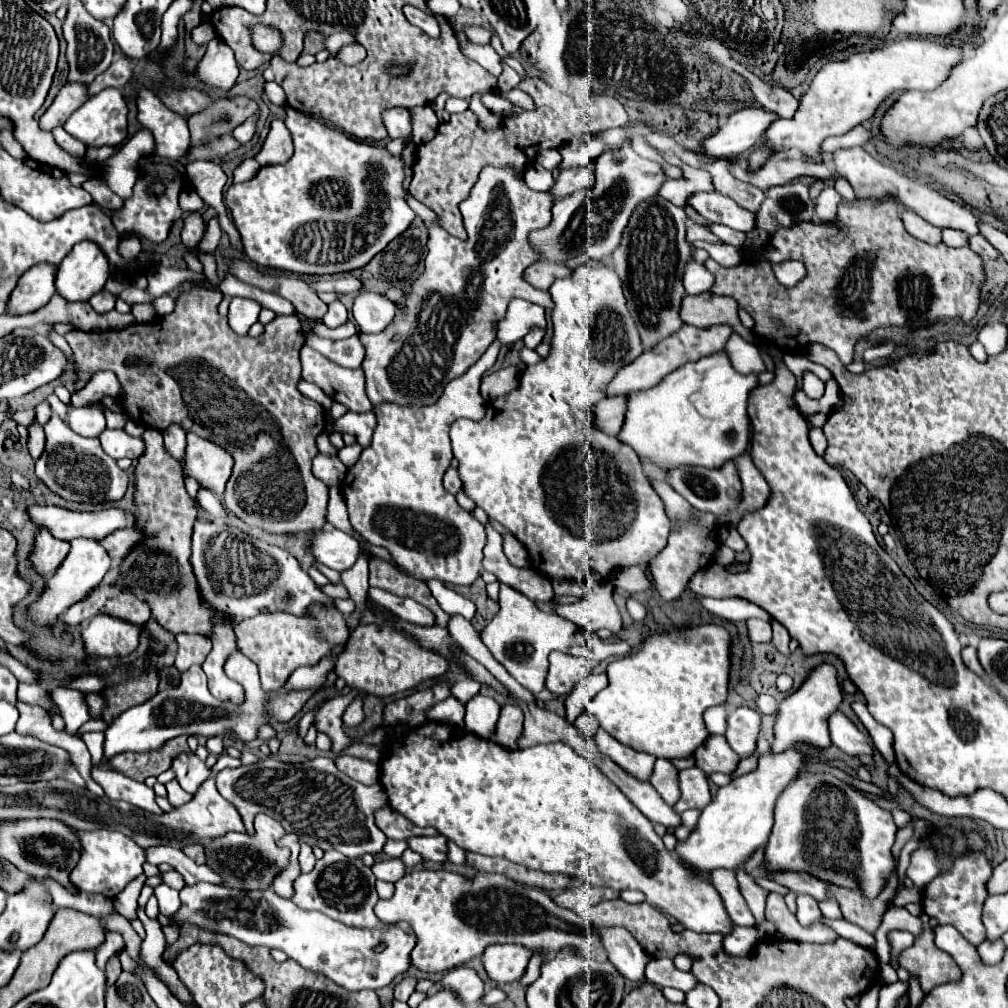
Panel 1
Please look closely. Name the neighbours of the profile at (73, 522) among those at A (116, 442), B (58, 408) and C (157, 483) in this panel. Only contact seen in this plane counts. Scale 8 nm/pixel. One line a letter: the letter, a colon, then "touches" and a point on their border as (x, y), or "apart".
A: apart
B: apart
C: touches (133, 518)

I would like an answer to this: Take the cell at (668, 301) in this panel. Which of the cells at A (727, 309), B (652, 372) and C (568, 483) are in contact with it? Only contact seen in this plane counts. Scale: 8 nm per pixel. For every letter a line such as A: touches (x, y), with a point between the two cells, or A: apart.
A: touches (679, 310)
B: touches (664, 338)
C: touches (626, 304)

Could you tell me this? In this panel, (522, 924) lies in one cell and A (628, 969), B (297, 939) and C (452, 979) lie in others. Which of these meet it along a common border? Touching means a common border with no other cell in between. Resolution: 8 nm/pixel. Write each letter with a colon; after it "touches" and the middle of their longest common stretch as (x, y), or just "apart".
A: touches (603, 945)
B: touches (412, 931)
C: touches (453, 968)

